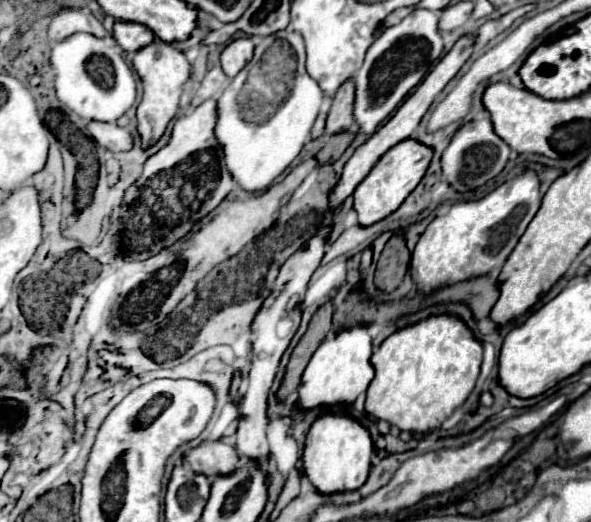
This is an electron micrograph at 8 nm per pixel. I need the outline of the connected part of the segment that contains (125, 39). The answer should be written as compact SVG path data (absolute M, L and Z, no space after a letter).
M117 22L113 26L113 36L125 52L139 52L155 40L155 34L147 26L135 22Z

